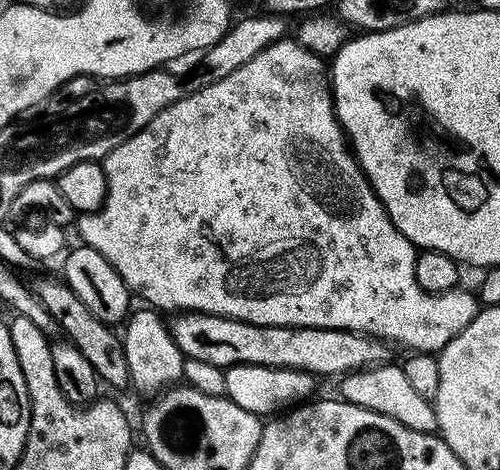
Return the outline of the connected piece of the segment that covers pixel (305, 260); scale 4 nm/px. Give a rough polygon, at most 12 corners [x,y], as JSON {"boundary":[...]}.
{"boundary":[[286,36],[106,154],[158,311],[440,352],[477,315]]}

